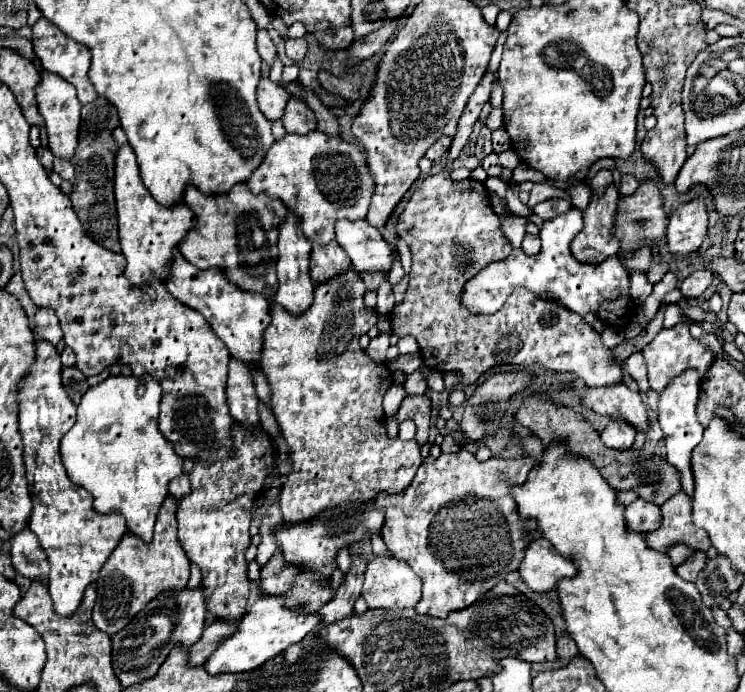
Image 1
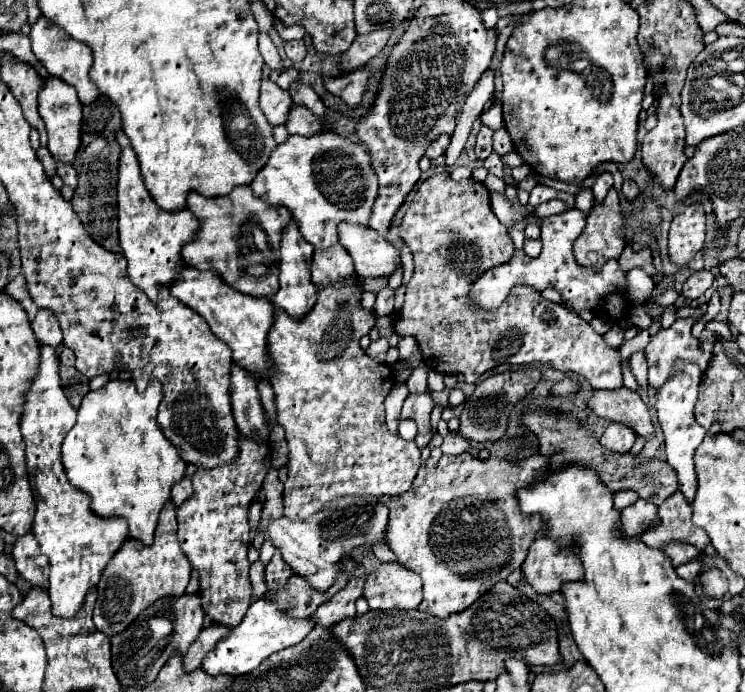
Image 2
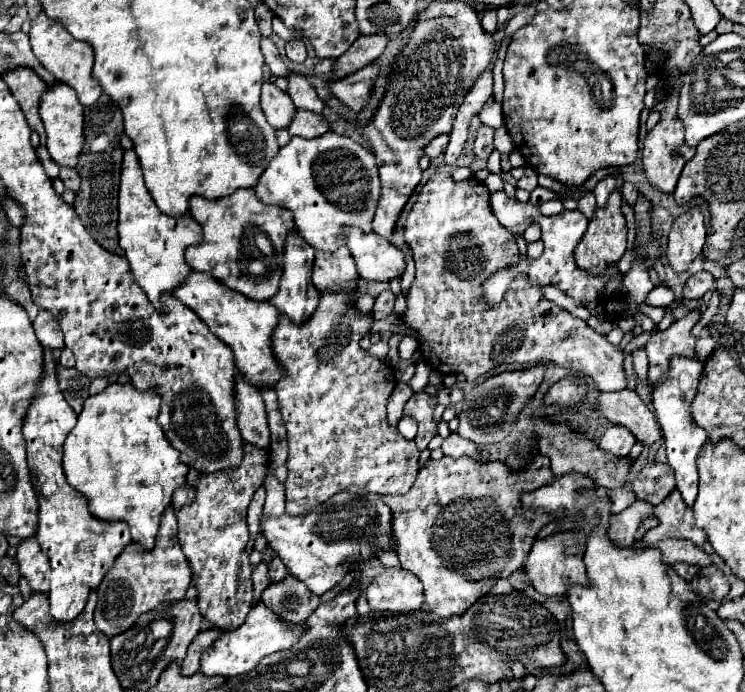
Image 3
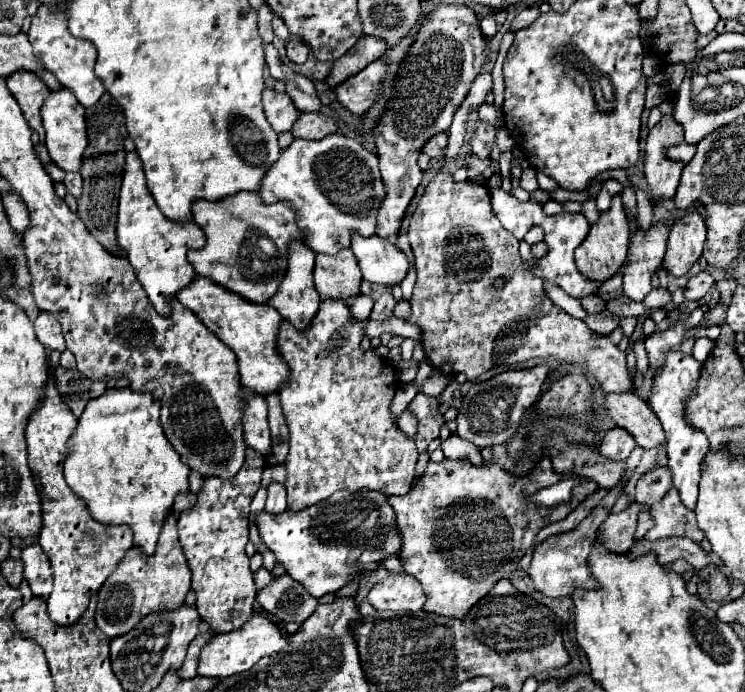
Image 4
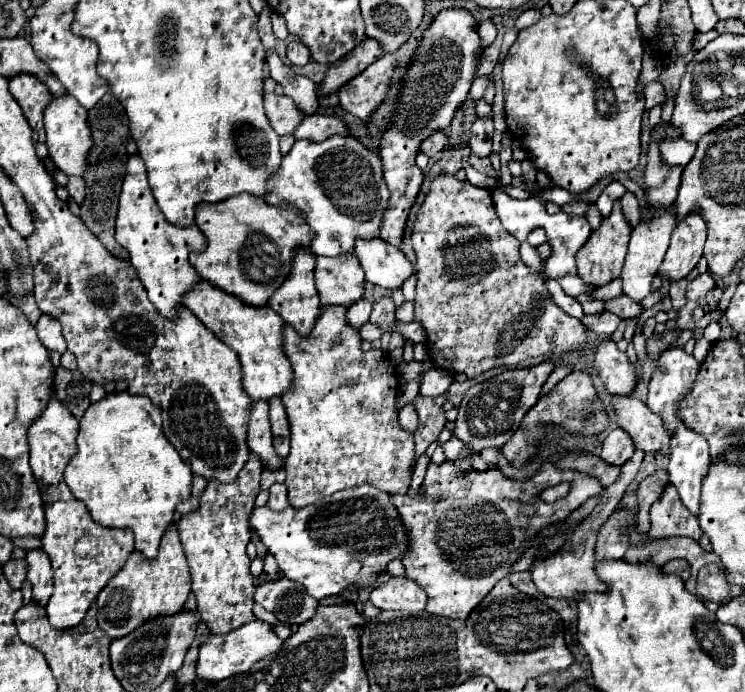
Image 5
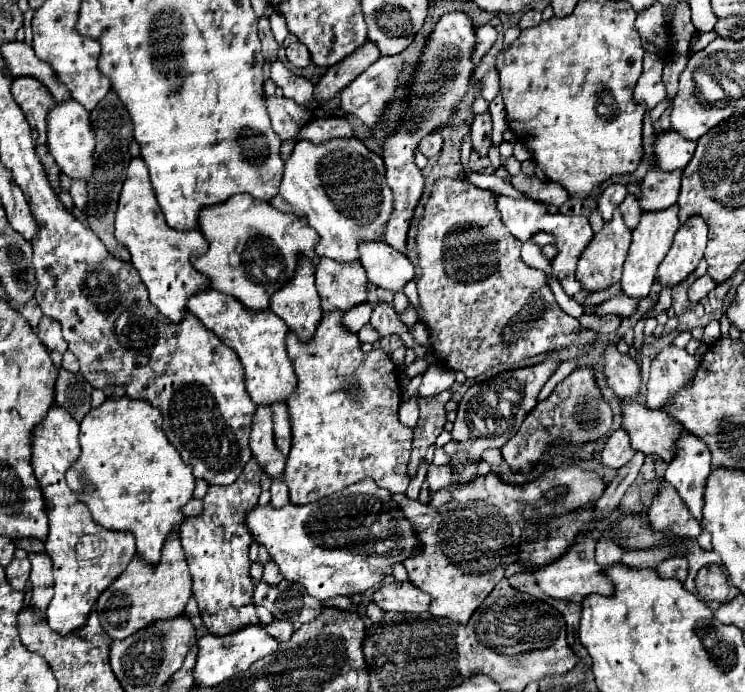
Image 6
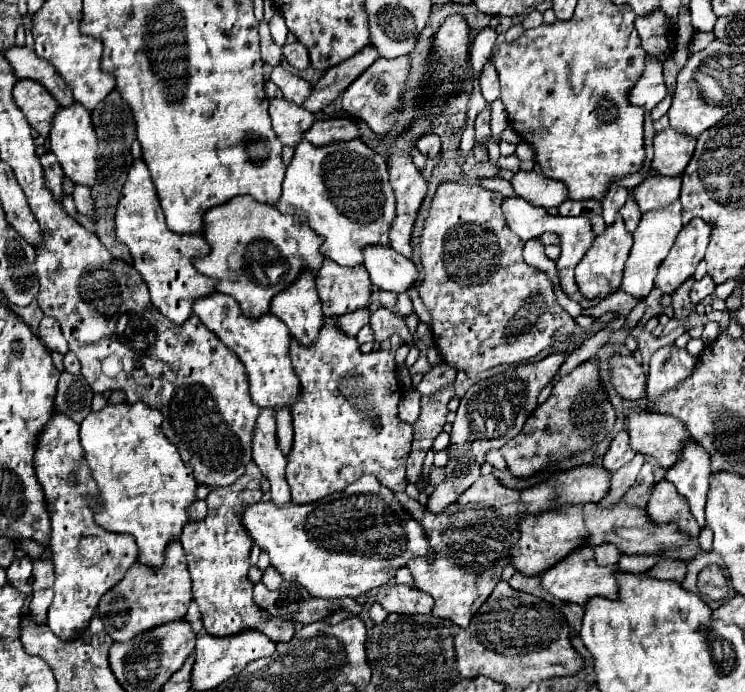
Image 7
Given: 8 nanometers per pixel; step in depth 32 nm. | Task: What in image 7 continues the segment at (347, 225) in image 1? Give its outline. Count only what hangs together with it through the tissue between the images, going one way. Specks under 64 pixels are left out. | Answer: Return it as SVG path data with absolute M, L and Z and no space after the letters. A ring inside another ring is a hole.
M384 246L364 248L364 268L368 270L374 286L394 294L406 292L408 288L416 286L420 278L412 260L394 252L394 248Z

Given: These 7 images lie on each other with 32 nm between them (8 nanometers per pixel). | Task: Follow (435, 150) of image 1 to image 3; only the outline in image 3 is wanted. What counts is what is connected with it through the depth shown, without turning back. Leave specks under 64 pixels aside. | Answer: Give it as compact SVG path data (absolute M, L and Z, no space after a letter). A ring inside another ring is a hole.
M440 134L440 136L436 136L436 138L424 148L424 154L426 154L428 158L438 158L440 154L444 154L446 146L448 146L448 134Z

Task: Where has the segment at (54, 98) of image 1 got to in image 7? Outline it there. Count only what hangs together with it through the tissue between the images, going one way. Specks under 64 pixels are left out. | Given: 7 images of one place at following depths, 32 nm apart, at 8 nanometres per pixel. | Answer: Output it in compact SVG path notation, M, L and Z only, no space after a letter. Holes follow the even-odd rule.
M72 104L70 108L60 108L60 112L52 120L50 152L56 154L64 174L74 184L84 184L88 188L92 188L92 184L96 184L96 176L98 176L96 150L98 150L98 140L96 140L94 128L92 128L90 112L82 104Z

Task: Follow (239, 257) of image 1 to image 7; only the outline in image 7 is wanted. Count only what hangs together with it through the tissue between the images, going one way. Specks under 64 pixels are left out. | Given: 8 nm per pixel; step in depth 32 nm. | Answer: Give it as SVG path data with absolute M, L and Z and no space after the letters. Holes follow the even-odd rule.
M236 196L232 202L208 210L204 222L204 238L212 252L200 260L194 260L194 268L204 276L216 278L218 290L236 298L248 318L268 314L272 298L290 288L302 270L308 268L316 278L322 268L324 256L320 256L320 236L298 216L282 214L274 206L260 204L250 196ZM230 260L240 260L242 268L238 272L230 272Z

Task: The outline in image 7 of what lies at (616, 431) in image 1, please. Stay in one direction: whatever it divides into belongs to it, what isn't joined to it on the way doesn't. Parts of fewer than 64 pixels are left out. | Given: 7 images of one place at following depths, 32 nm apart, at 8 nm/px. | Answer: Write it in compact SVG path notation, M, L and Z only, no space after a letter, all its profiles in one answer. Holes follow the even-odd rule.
M620 432L620 434L612 440L612 444L610 444L610 448L608 448L606 456L604 456L602 466L604 466L608 472L616 472L616 470L622 468L624 464L628 464L628 462L634 458L634 454L636 454L636 452L630 448L628 432Z

